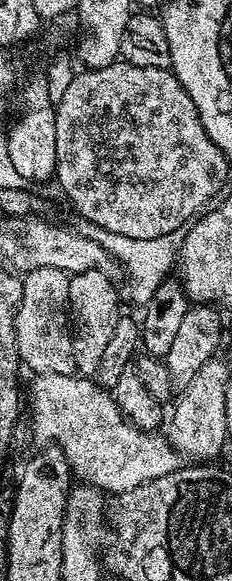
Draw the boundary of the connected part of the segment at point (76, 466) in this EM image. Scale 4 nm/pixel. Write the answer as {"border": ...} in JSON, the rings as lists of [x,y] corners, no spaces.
{"border":[[[78,373],[41,374],[34,380],[36,382],[31,386],[31,418],[35,421],[37,443],[59,445],[70,466],[70,473],[80,483],[118,496],[149,480],[157,480],[157,476],[169,476],[169,472],[180,469],[181,456],[171,447],[170,441],[164,435],[162,438],[162,433],[138,430],[121,412],[114,397],[97,381]]]}

